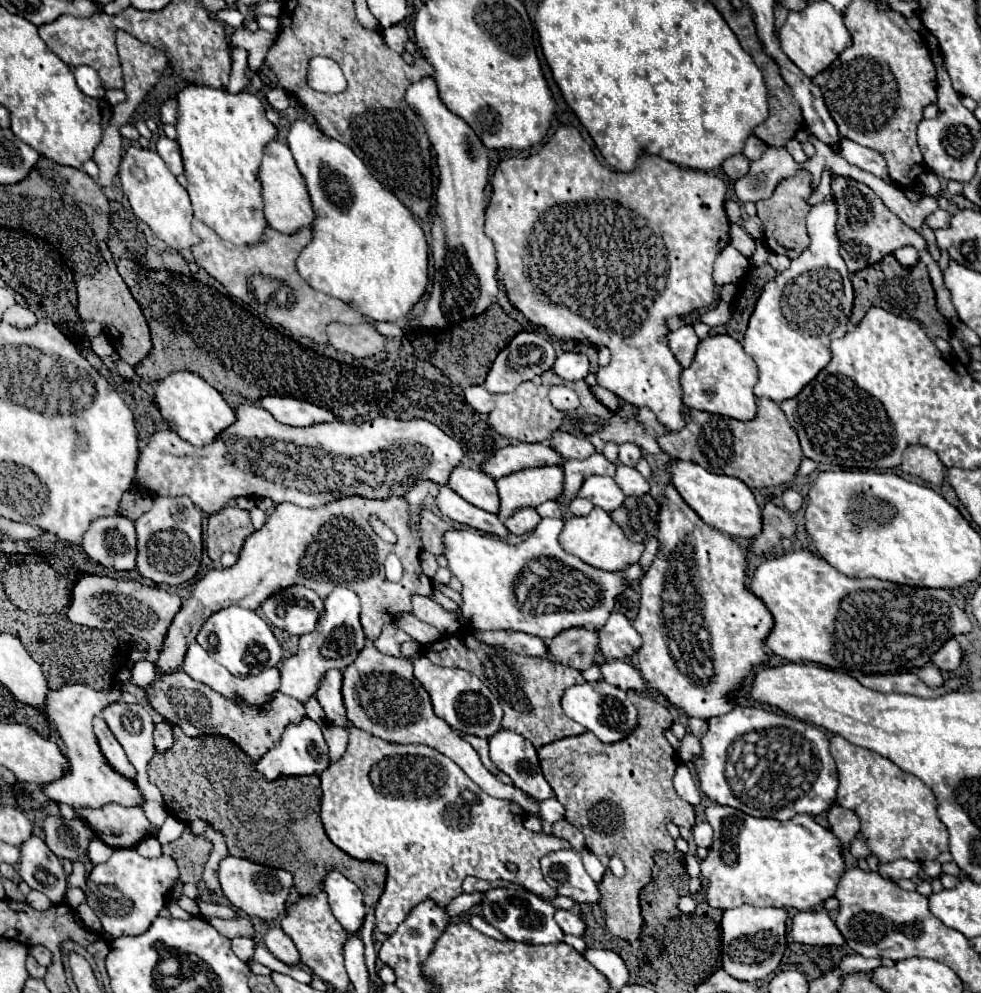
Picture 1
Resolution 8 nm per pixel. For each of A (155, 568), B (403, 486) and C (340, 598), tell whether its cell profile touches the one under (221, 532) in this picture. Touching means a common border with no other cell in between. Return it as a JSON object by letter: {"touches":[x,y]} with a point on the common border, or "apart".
{"A":{"touches":[204,545]},"B":{"touches":[219,509]},"C":"apart"}

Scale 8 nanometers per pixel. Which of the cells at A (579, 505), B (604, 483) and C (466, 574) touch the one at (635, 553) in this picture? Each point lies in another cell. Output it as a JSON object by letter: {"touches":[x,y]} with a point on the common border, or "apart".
{"A":{"touches":[583,515]},"B":{"touches":[603,509]},"C":{"touches":[584,561]}}

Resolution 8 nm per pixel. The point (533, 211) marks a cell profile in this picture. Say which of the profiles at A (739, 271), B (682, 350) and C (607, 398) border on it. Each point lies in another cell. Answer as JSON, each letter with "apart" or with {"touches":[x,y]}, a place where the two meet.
{"A":{"touches":[713,267]},"B":{"touches":[673,353]},"C":{"touches":[609,390]}}

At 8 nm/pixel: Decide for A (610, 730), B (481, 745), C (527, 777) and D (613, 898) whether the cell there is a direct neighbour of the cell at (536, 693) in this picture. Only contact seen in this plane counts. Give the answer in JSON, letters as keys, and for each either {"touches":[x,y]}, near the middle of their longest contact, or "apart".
{"A":{"touches":[564,710]},"B":"apart","C":{"touches":[520,735]},"D":{"touches":[560,739]}}

